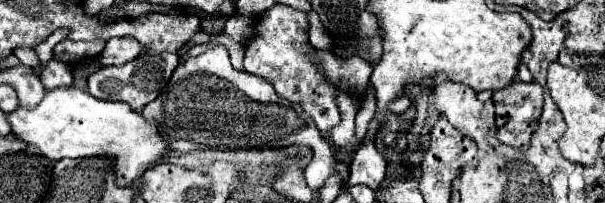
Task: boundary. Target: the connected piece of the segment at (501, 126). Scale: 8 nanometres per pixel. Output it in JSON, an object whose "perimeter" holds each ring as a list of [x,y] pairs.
{"perimeter":[[[514,81],[506,89],[494,93],[498,139],[516,149],[528,149],[536,121],[544,105],[544,89],[538,83]]]}

